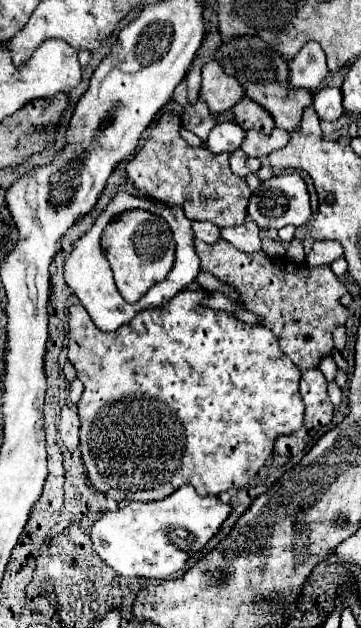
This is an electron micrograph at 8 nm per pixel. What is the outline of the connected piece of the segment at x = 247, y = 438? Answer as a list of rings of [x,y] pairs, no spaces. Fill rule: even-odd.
[[[202,288],[198,290],[184,290],[170,300],[168,306],[162,308],[150,308],[140,312],[130,324],[120,326],[114,332],[102,332],[94,326],[90,320],[88,312],[84,306],[76,304],[70,306],[70,342],[68,342],[68,360],[74,364],[78,378],[84,384],[82,398],[78,402],[78,414],[80,414],[80,450],[82,450],[82,460],[84,468],[88,474],[90,484],[100,490],[102,494],[114,498],[114,500],[140,500],[140,502],[150,502],[150,500],[164,500],[170,496],[176,488],[190,484],[196,488],[200,496],[216,496],[222,492],[230,490],[240,490],[246,486],[258,470],[264,466],[266,458],[272,454],[272,446],[276,436],[280,434],[290,434],[296,432],[302,426],[304,420],[304,404],[302,396],[298,390],[300,384],[300,368],[286,356],[282,354],[278,346],[278,338],[274,336],[272,330],[266,326],[252,326],[230,312],[218,312],[218,310],[208,310],[204,306],[204,300],[208,300],[210,294]]]

